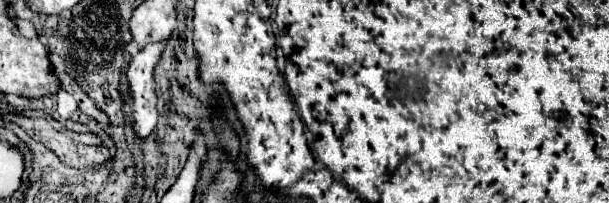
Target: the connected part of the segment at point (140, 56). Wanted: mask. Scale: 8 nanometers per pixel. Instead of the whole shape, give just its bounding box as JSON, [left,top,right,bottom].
[127,41,167,141]

